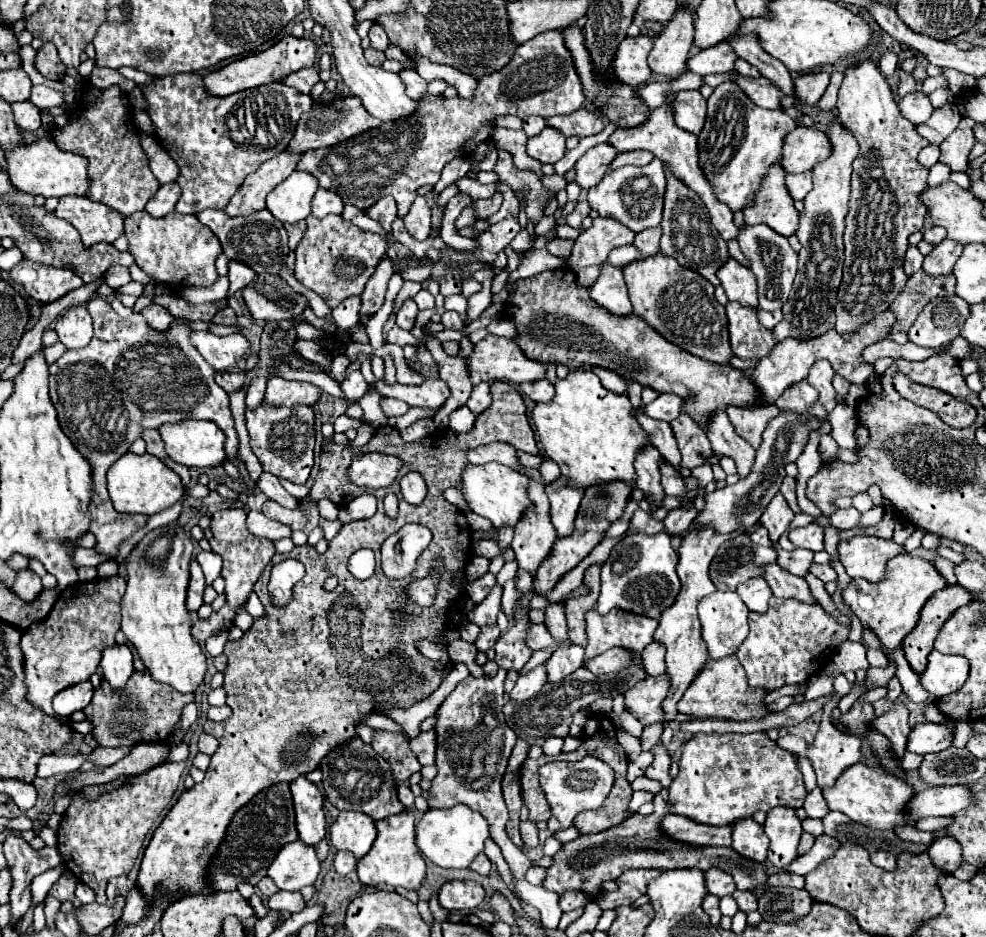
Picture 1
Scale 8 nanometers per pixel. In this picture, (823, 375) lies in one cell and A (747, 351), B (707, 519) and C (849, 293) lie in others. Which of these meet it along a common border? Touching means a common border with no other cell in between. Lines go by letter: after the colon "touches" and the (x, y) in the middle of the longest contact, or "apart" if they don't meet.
A: apart
B: touches (814, 387)
C: apart

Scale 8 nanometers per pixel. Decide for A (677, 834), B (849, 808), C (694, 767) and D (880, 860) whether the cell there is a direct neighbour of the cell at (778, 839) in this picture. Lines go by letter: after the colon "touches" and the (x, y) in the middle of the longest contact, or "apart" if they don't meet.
A: apart
B: apart
C: touches (780, 805)
D: apart

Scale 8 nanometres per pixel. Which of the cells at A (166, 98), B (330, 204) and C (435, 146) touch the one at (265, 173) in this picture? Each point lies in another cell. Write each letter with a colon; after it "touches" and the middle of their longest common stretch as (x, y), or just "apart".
A: touches (250, 174)
B: apart
C: touches (297, 161)

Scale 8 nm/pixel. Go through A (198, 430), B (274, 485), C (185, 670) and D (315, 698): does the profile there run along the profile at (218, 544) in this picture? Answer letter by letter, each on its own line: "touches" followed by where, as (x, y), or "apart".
A: apart
B: apart
C: touches (193, 637)
D: touches (261, 571)

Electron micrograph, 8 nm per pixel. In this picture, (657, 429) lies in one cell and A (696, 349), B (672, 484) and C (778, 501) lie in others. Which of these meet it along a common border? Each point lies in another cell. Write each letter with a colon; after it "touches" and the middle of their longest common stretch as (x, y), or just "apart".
A: apart
B: touches (671, 466)
C: apart

